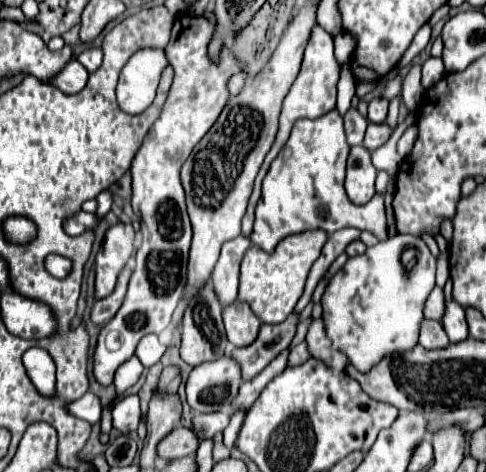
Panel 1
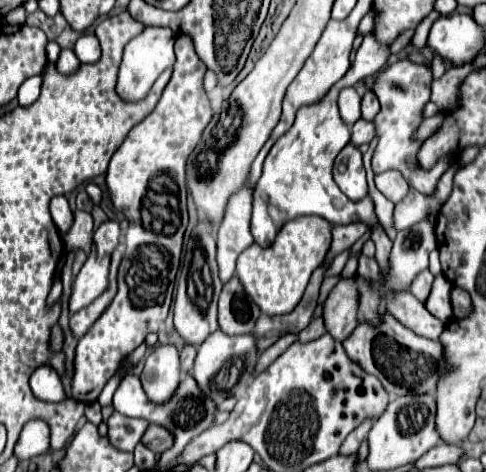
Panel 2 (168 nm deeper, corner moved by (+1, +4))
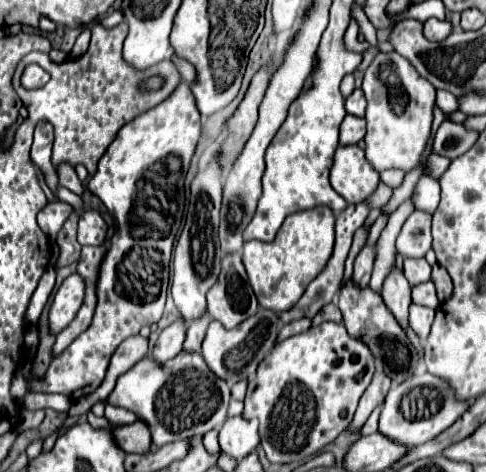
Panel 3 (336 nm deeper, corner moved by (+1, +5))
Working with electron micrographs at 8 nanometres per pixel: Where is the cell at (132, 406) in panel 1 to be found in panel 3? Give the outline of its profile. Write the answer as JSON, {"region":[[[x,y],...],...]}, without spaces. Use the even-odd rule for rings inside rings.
{"region":[[[179,352],[167,364],[159,364],[151,356],[141,358],[131,370],[117,378],[113,392],[107,402],[113,406],[127,408],[137,414],[151,430],[151,440],[155,446],[165,446],[169,442],[185,440],[195,434],[205,434],[215,426],[221,426],[227,418],[227,408],[231,400],[231,390],[225,380],[213,376],[205,364],[201,352]]]}

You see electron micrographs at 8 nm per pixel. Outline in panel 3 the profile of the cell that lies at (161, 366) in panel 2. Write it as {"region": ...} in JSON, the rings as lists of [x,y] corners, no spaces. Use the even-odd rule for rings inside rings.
{"region":[[[183,318],[169,324],[157,338],[157,344],[153,348],[153,358],[171,360],[173,356],[177,356],[177,352],[181,352],[183,348],[185,330],[187,330],[187,322]]]}

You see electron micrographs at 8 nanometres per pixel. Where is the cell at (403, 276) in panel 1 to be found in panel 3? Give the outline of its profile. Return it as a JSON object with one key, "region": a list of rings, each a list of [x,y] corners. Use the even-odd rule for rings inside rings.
{"region":[[[415,210],[403,224],[397,250],[401,256],[421,258],[431,248],[431,214],[423,210]]]}

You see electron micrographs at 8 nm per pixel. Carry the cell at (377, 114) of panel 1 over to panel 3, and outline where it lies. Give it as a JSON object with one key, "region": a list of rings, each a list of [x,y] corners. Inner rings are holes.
{"region":[[[355,88],[351,96],[345,98],[345,110],[347,114],[353,114],[353,116],[365,116],[365,96],[361,88]]]}

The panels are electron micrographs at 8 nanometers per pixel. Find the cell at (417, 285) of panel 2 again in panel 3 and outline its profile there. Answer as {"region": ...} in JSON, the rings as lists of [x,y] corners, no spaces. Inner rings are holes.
{"region":[[[405,258],[403,260],[403,272],[405,272],[405,278],[407,282],[413,286],[413,284],[421,284],[425,280],[429,280],[429,272],[431,272],[431,266],[427,264],[425,258]]]}

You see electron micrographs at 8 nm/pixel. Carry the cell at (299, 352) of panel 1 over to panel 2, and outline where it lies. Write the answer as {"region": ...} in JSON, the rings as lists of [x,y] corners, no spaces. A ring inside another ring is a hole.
{"region":[[[313,319],[301,333],[299,333],[299,343],[309,343],[309,341],[315,341],[319,339],[321,335],[325,333],[325,327],[323,327],[323,321],[321,319]]]}

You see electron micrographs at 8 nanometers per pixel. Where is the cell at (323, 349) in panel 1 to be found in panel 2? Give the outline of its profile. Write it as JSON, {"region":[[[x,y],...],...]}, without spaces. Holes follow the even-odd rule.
{"region":[[[341,279],[329,293],[323,305],[325,331],[343,343],[357,327],[357,287],[355,279]]]}

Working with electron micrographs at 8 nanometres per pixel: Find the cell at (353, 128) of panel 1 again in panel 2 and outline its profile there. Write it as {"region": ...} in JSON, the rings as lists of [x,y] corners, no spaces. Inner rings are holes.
{"region":[[[345,87],[339,93],[339,113],[349,127],[361,119],[361,97],[353,87]]]}

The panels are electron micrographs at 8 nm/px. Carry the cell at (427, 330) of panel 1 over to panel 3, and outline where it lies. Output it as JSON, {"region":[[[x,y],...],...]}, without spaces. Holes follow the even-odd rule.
{"region":[[[411,304],[411,308],[409,308],[409,324],[411,324],[411,328],[417,332],[417,336],[421,340],[425,340],[425,336],[429,334],[429,324],[433,322],[433,316],[435,316],[435,312],[431,308]]]}

